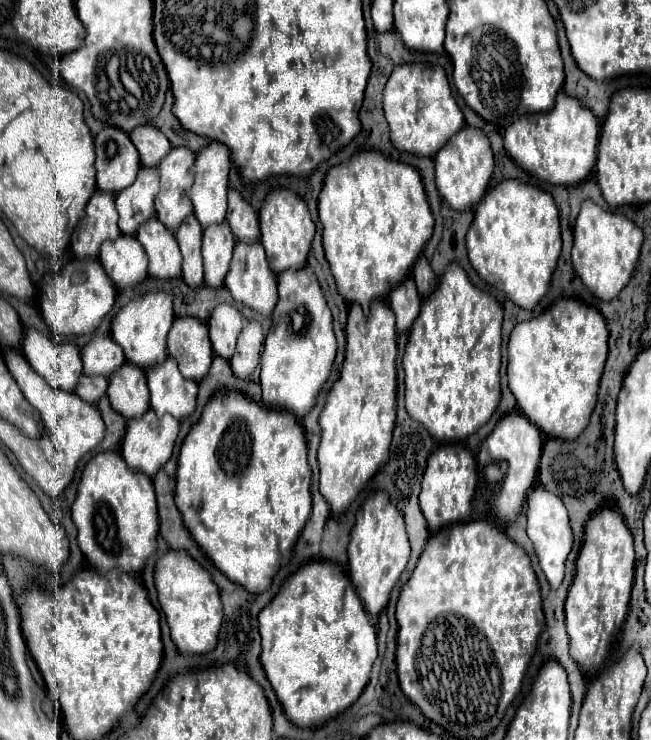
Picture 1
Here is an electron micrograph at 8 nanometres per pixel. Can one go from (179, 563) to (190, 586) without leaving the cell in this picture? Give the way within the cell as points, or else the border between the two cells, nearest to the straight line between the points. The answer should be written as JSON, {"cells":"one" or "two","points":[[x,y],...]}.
{"cells":"one","points":[[188,575]]}

